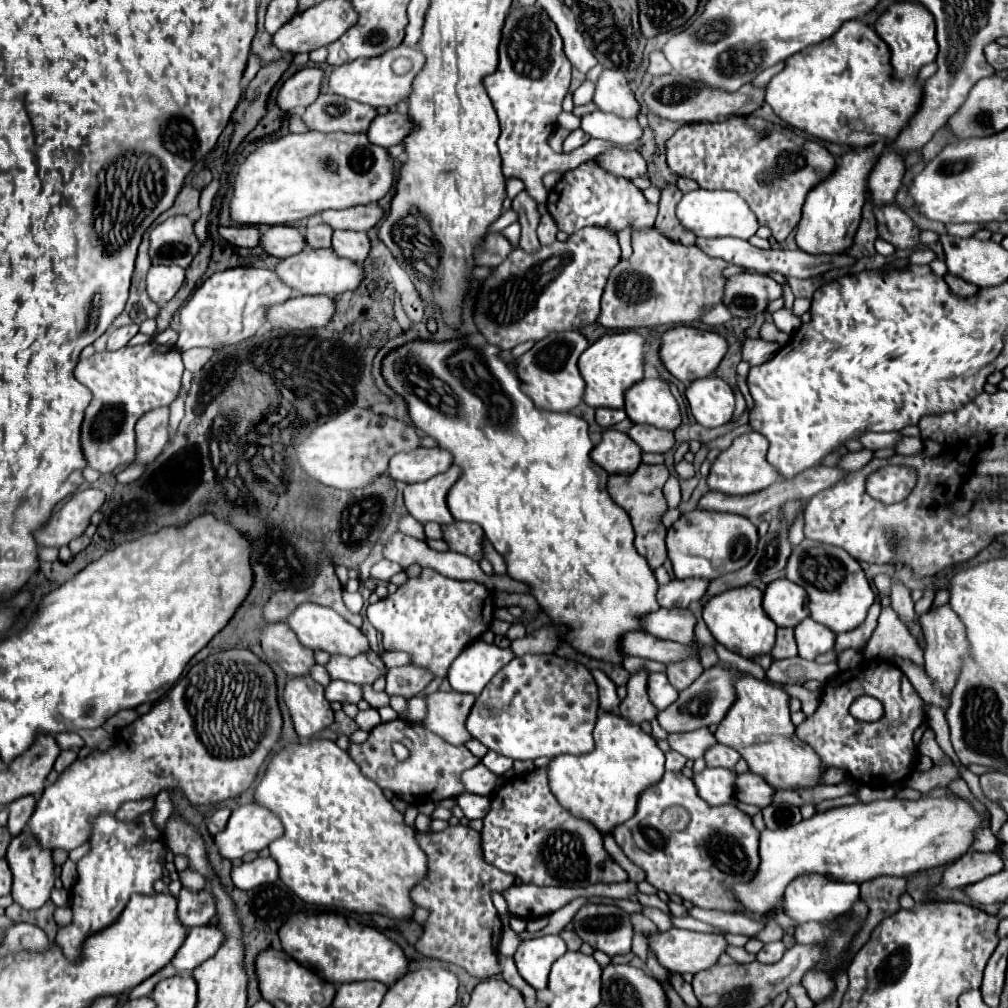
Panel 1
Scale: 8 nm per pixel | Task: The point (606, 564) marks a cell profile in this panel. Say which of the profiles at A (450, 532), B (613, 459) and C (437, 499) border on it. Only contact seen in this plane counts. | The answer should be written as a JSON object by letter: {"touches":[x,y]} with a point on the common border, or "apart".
{"A":{"touches":[473,522]},"B":{"touches":[596,462]},"C":{"touches":[449,491]}}

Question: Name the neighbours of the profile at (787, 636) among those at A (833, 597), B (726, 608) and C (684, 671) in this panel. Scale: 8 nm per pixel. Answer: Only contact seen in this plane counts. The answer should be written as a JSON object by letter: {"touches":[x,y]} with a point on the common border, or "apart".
{"A":"apart","B":{"touches":[774,641]},"C":"apart"}

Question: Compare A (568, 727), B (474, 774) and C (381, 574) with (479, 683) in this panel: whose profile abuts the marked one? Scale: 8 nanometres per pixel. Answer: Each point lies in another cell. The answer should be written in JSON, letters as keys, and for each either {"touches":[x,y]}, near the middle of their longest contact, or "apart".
{"A":{"touches":[495,673]},"B":"apart","C":"apart"}

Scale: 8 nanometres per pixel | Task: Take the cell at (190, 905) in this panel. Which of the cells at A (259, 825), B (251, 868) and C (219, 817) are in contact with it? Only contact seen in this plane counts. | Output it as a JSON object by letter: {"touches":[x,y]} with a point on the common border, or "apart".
{"A":"apart","B":"apart","C":"apart"}

